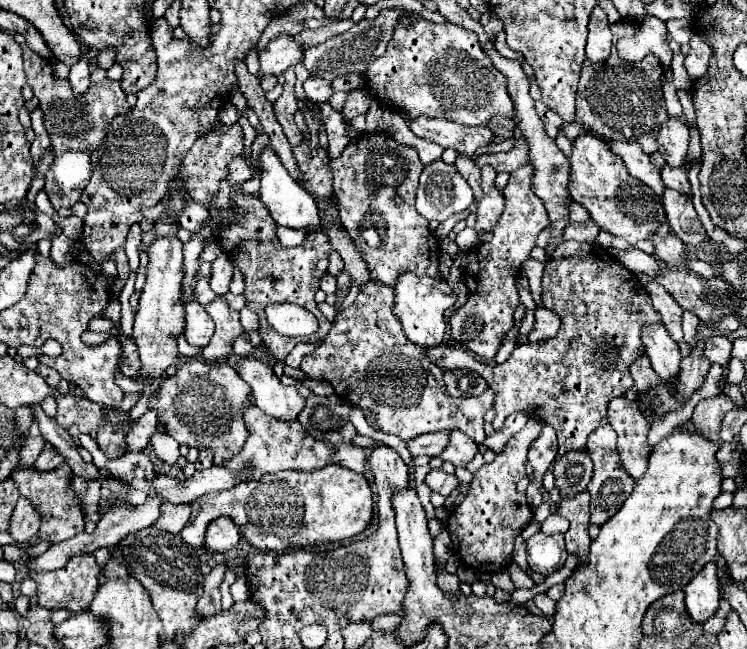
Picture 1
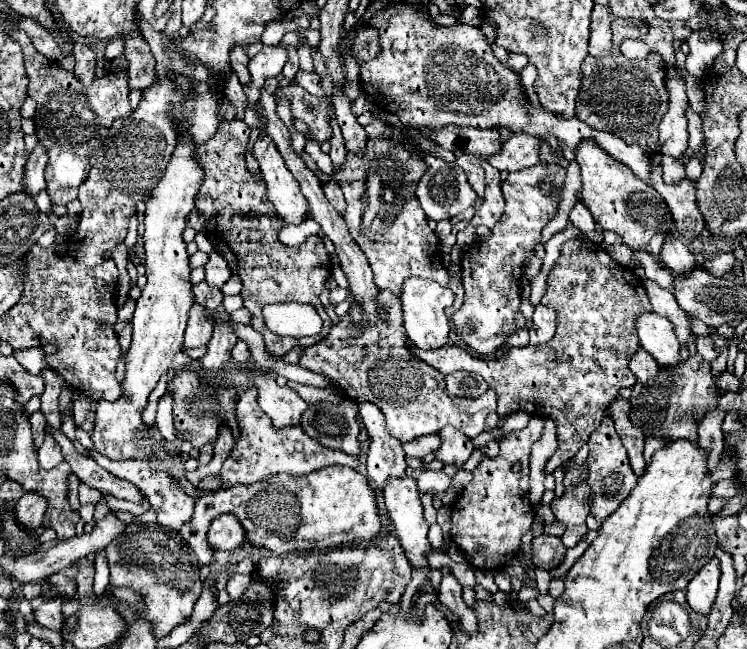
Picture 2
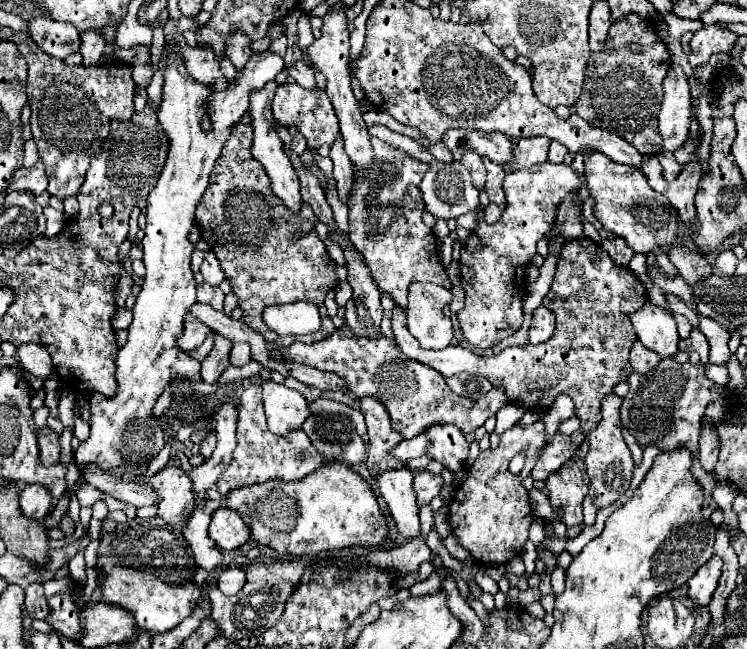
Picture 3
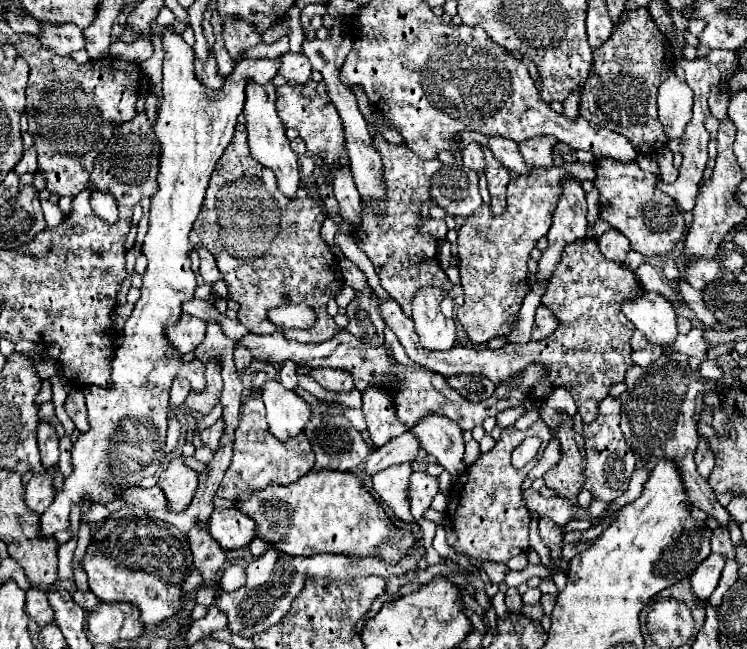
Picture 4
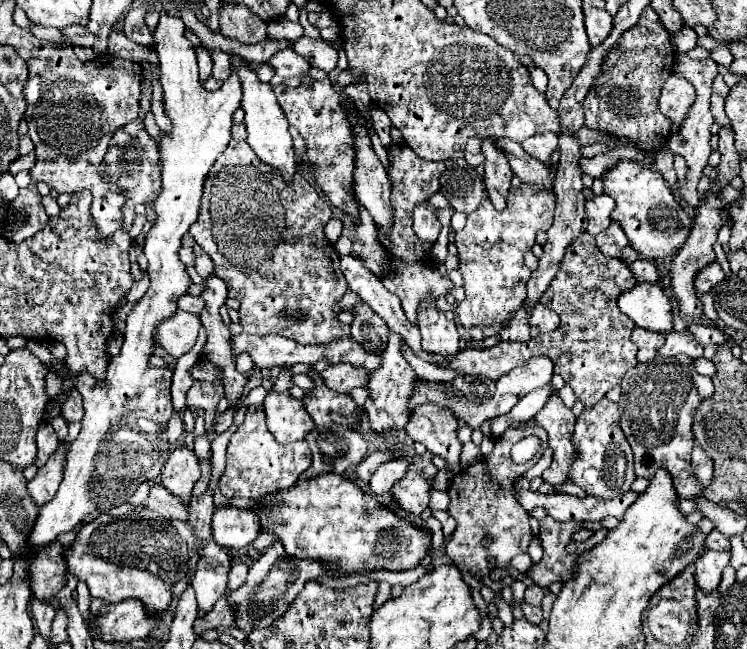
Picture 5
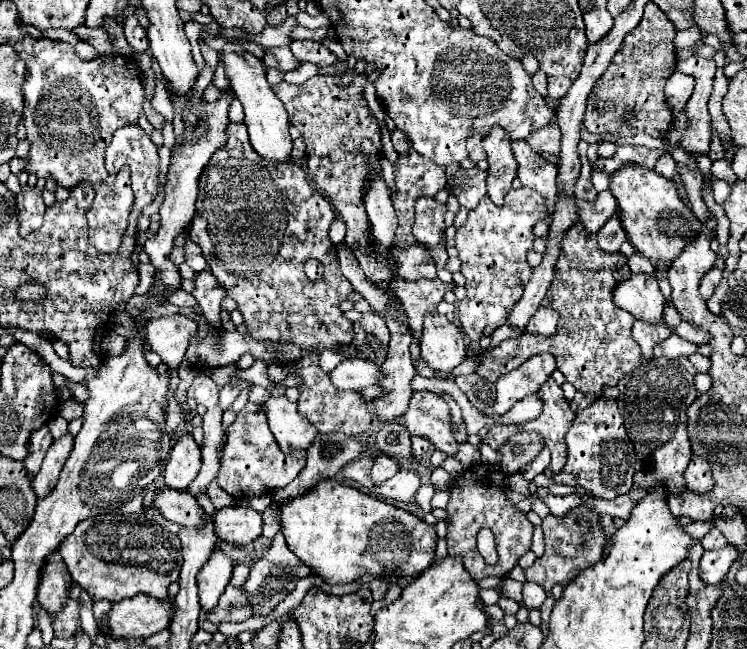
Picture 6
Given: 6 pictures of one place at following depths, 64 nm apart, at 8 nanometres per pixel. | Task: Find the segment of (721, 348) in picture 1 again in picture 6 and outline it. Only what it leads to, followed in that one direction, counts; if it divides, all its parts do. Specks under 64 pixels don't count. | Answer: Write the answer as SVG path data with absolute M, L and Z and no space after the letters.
M670 334L670 338L662 340L654 348L654 358L666 356L666 358L678 358L678 356L690 356L696 352L696 344L688 342L686 338L680 338L678 334Z

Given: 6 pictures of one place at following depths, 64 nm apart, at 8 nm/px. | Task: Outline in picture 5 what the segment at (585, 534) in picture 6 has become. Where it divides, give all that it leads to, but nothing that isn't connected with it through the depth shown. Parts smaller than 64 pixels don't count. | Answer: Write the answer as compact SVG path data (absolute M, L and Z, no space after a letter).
M544 518L540 520L540 538L542 538L542 546L544 546L544 558L540 562L536 562L526 576L542 586L544 590L554 584L554 582L568 582L574 574L574 566L576 560L582 554L570 554L566 550L566 546L572 540L572 534L576 534L578 530L582 530L586 524L586 520L578 520L578 522L556 522L554 518Z

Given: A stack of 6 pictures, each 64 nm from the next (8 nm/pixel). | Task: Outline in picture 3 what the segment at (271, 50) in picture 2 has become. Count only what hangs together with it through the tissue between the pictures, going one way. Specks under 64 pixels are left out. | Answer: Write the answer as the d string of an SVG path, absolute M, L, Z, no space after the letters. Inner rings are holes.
M168 44L168 64L164 68L164 92L158 108L158 124L168 136L170 146L158 184L148 196L146 236L142 238L146 276L134 304L134 320L128 328L128 342L118 350L116 356L118 392L112 398L100 394L88 396L92 430L90 438L80 442L78 450L74 452L74 462L78 468L84 468L84 464L100 464L104 472L112 472L112 476L120 480L138 480L138 476L148 472L148 464L158 456L166 442L166 424L154 414L154 404L172 384L172 378L186 378L194 393L200 396L215 393L230 382L249 378L264 369L254 360L243 367L230 365L226 371L229 373L226 382L221 377L218 385L206 384L200 376L200 362L178 348L176 336L182 332L188 306L196 302L196 280L190 270L194 244L188 240L196 220L194 212L208 188L208 178L224 148L224 140L228 140L242 114L248 112L248 92L274 80L282 68L282 56L272 52L252 54L248 64L238 70L238 76L228 82L228 88L224 92L216 92L196 82L184 66L178 44ZM204 116L212 120L212 130L202 128L200 120L204 120Z

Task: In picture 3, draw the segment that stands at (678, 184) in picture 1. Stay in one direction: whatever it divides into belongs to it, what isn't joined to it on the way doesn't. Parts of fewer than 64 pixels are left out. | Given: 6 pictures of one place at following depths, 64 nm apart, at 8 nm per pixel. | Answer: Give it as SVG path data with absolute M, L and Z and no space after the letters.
M662 150L662 152L658 152L656 156L658 156L658 160L660 160L662 168L664 168L664 178L666 178L668 182L676 180L676 176L678 176L680 170L682 170L682 166L674 160L672 152L664 152L664 150Z

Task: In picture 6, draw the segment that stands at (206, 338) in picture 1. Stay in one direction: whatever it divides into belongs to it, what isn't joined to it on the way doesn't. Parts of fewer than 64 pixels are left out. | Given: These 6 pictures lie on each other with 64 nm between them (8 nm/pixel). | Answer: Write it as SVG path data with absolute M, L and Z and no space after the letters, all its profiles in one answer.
M178 314L166 318L150 318L144 322L144 338L150 350L156 352L172 370L180 368L188 342L196 330L198 324L194 320Z

